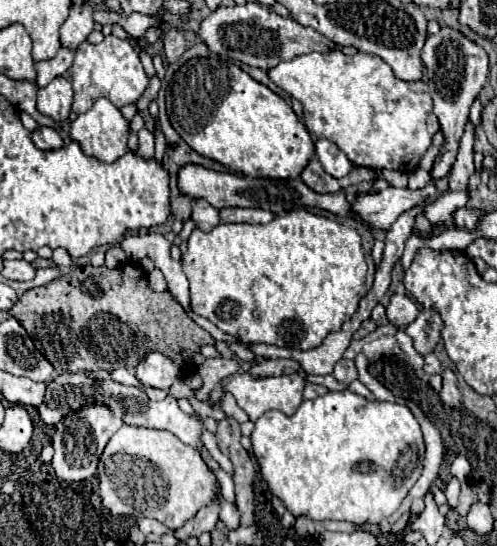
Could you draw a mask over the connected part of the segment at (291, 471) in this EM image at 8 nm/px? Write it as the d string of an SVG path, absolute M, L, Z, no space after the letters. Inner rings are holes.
M327 392L325 396L319 396L315 400L303 400L299 410L287 418L283 412L279 410L269 410L265 412L257 422L255 422L255 430L251 432L251 444L253 444L253 454L257 458L259 464L259 474L261 478L267 482L269 490L273 496L277 496L285 508L295 516L307 516L311 520L349 520L349 522L371 522L371 524L379 524L381 520L389 518L403 502L403 498L407 496L409 488L413 488L413 484L417 482L417 476L421 476L421 468L423 468L423 456L425 456L425 444L423 444L423 436L421 436L421 428L415 420L415 416L411 414L411 410L407 406L401 404L391 404L391 402L371 402L359 394L353 392Z

